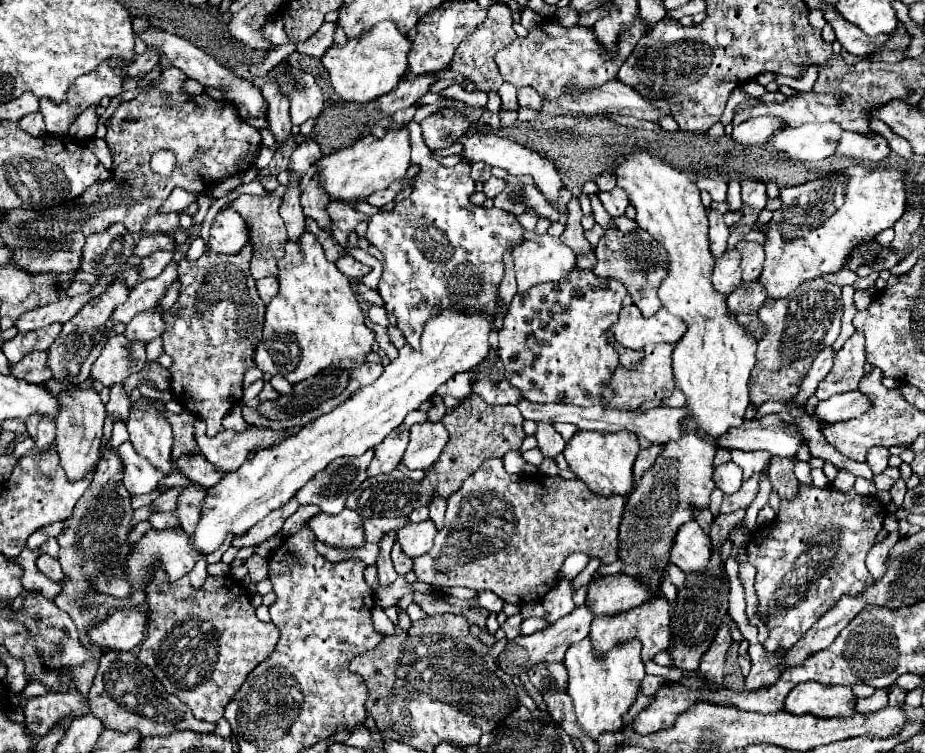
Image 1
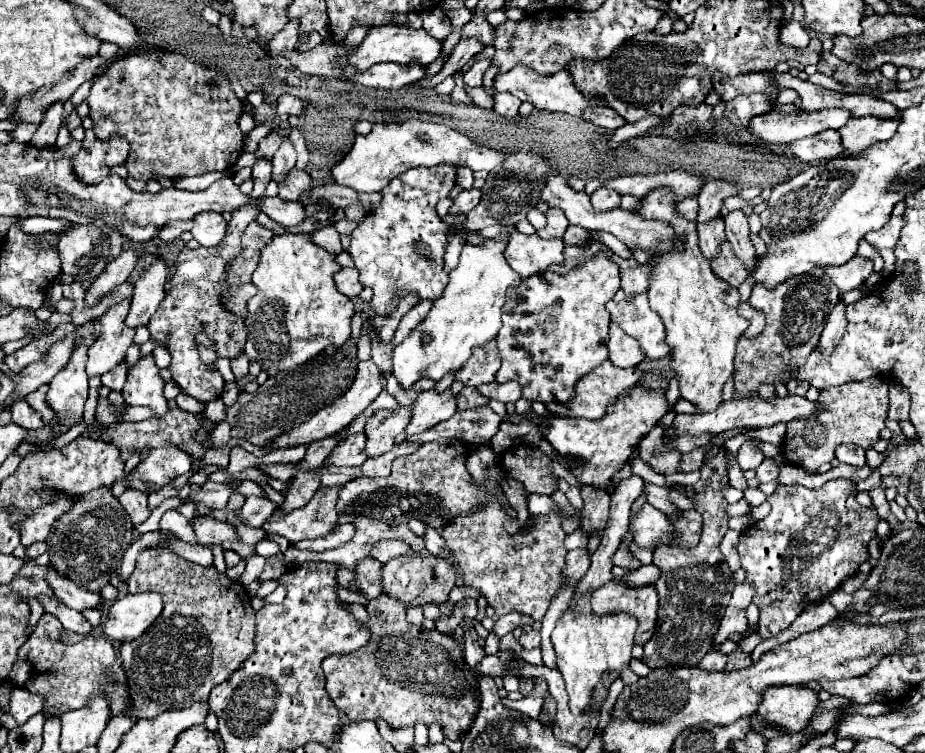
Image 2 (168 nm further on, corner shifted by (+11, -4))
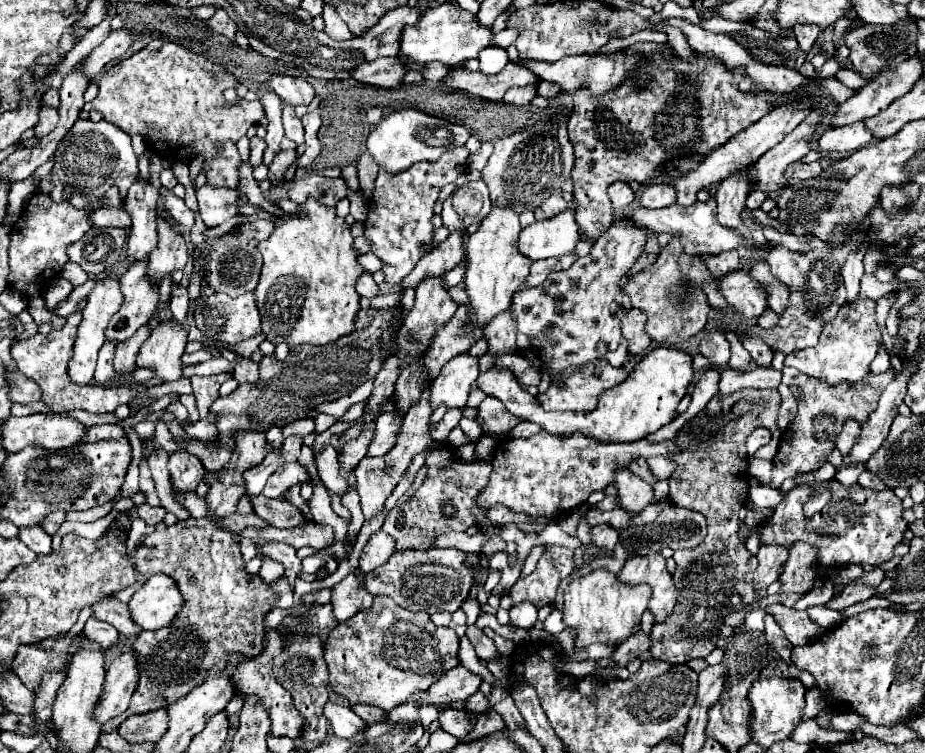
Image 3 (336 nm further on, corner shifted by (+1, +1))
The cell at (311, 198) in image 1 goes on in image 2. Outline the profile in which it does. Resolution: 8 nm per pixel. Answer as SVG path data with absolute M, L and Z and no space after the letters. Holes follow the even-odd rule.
M292 169L288 181L280 183L278 187L280 187L278 197L282 197L284 201L298 201L306 191L312 189L312 177L306 171Z

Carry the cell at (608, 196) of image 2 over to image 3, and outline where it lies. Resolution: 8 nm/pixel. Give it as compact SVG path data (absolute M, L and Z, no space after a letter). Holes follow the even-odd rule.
M614 182L614 184L610 184L608 196L610 196L612 206L614 206L616 210L624 210L626 206L630 206L630 204L636 200L634 190L632 190L626 182Z

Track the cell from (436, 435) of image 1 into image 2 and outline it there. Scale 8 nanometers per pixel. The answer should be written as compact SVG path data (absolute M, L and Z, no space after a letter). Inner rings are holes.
M434 389L422 391L412 407L412 419L406 427L406 439L432 429L434 425L450 419L456 413L456 397L450 389L436 393Z

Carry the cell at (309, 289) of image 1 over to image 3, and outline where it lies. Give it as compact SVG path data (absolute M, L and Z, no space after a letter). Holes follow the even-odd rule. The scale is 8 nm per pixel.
M308 198L282 224L276 224L268 240L258 244L258 250L264 256L264 266L254 294L262 316L262 332L270 342L288 342L292 350L298 344L328 344L354 330L354 318L360 310L360 294L354 286L364 268L356 260L360 252L352 246L352 242L354 238L350 234L350 226L344 218L336 216L336 208Z

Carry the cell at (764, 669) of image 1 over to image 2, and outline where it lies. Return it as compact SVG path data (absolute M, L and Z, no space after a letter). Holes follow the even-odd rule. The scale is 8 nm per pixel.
M822 599L822 601L816 601L816 605L812 605L812 609L808 609L808 613L802 613L792 625L790 629L784 629L784 633L772 637L772 639L766 639L762 641L760 645L756 645L756 649L750 653L750 659L752 663L756 663L764 651L772 651L776 645L782 645L782 643L788 643L796 637L800 637L802 633L808 633L812 629L820 629L820 625L826 625L828 621L836 619L836 609L834 605L828 601L828 599Z

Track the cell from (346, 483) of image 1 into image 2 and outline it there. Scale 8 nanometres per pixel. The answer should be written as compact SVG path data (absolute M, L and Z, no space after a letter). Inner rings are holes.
M364 433L350 435L346 441L338 443L338 447L326 459L328 465L362 465L368 457L364 457Z

